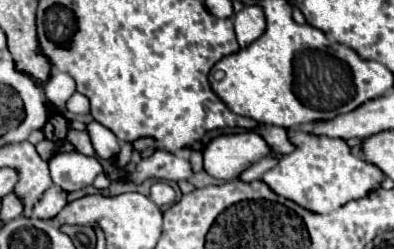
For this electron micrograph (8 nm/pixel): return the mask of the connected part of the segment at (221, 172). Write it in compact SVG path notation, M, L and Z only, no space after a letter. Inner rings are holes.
M241 132L229 136L217 136L203 152L205 172L213 178L233 180L245 168L265 158L269 152L267 142L255 132Z

